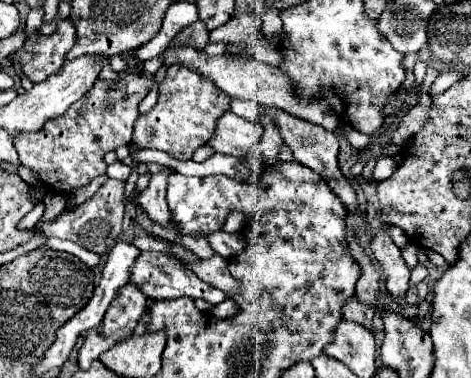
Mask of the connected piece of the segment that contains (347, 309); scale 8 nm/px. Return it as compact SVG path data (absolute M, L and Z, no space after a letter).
M353 297L349 303L345 303L345 307L343 307L343 317L345 317L347 321L355 321L355 323L363 325L363 327L365 327L365 329L369 329L373 335L377 333L377 331L373 329L375 309L373 309L373 307L369 307L369 305L359 303L359 301L357 301L357 297Z

